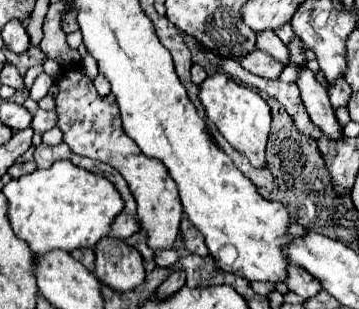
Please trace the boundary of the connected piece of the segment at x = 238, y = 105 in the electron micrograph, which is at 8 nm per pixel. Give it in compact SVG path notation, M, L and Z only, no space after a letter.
M225 74L209 76L199 90L199 100L205 106L205 114L213 124L219 128L219 132L225 136L225 140L241 154L245 154L255 168L265 168L265 136L269 134L271 126L271 108L269 104L251 88L233 82Z

